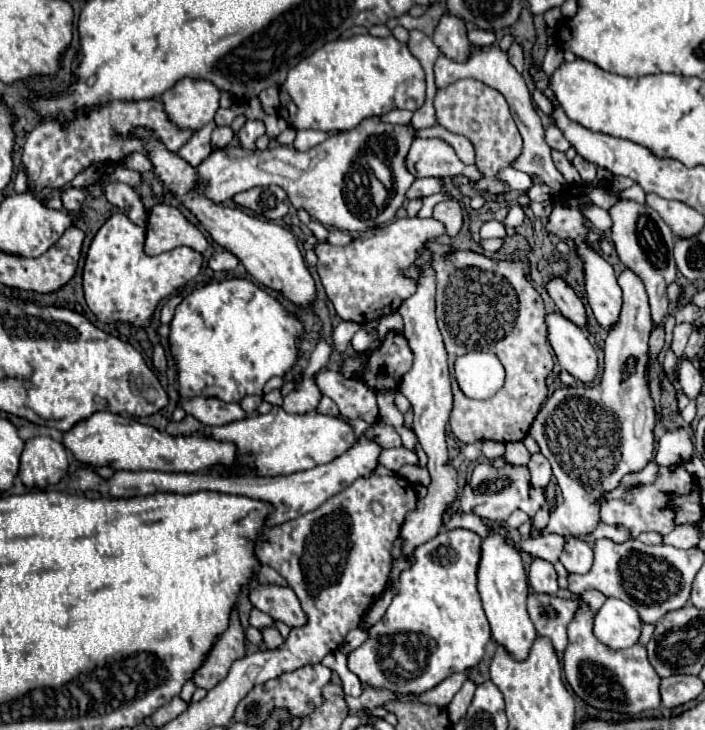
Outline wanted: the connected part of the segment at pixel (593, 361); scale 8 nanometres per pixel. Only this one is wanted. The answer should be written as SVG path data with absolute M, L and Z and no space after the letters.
M561 312L547 314L545 326L547 340L555 350L561 368L579 378L583 384L589 384L597 374L597 352L585 332Z

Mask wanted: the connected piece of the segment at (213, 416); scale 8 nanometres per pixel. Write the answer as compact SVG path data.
M197 396L184 399L178 406L205 426L223 426L247 416L239 404L227 404L219 398Z

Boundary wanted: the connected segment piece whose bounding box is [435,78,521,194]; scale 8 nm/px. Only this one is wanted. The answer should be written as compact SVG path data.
M463 78L457 80L445 88L441 88L435 96L435 110L437 110L437 120L443 128L467 136L473 146L475 146L475 164L479 170L485 174L483 180L475 182L479 190L489 190L489 192L507 192L507 184L495 182L495 174L509 166L511 160L519 156L521 150L521 136L515 126L515 120L509 112L507 100L493 88L489 86L477 86L477 80Z

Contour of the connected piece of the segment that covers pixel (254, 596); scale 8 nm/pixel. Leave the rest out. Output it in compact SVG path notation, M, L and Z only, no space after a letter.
M257 586L249 598L255 608L269 614L273 620L285 622L289 628L301 628L307 624L307 614L303 612L299 598L295 598L291 588Z

